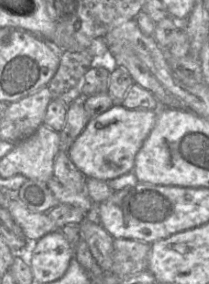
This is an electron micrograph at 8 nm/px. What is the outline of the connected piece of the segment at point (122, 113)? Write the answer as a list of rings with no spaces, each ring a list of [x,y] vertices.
[[[115,104],[89,120],[67,154],[86,178],[110,181],[133,171],[136,154],[154,128],[156,120],[157,111],[131,110]]]

